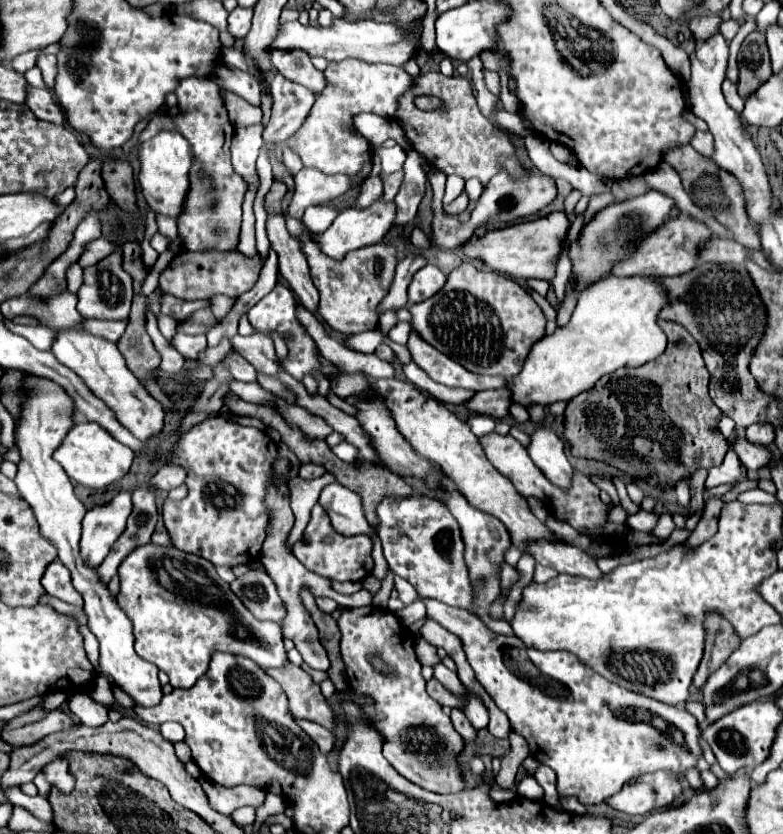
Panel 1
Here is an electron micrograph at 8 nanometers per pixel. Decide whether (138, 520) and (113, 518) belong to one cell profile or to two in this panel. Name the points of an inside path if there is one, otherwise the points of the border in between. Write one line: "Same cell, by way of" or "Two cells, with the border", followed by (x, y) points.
Two cells, with the border (96, 568), (105, 560), (119, 535), (126, 529), (126, 522), (133, 508), (132, 493)

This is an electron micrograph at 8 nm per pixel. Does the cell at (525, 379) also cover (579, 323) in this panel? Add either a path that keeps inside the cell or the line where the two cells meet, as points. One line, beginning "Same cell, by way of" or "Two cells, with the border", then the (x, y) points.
Same cell, by way of (534, 377)

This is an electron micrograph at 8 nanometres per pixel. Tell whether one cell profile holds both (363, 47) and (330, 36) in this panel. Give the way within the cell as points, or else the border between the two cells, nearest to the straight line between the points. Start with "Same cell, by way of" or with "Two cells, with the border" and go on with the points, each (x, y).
Same cell, by way of (347, 39)

